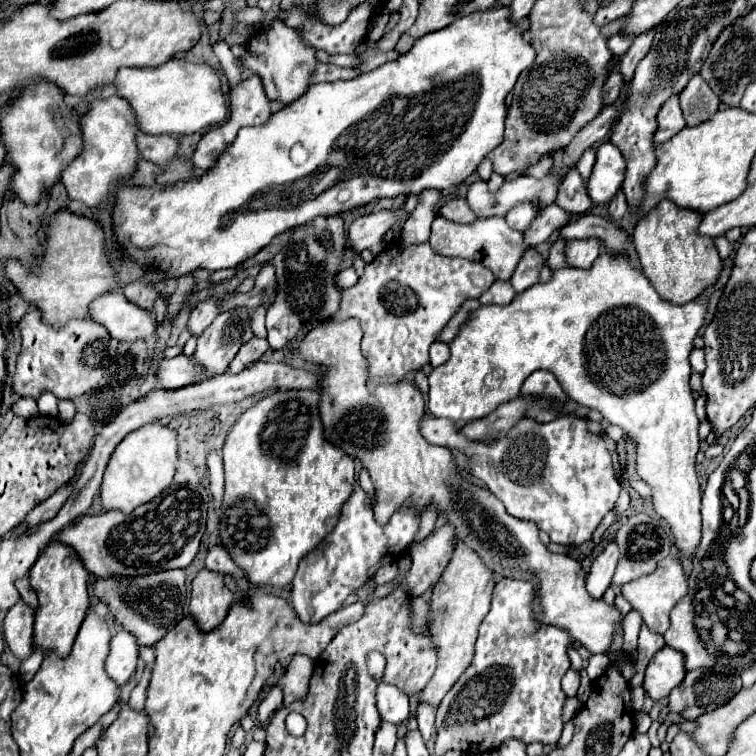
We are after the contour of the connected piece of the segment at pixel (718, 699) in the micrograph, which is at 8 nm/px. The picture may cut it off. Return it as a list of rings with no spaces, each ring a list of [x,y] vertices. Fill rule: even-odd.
[[[697,668],[697,670],[691,670],[687,672],[685,680],[671,690],[669,694],[669,712],[671,714],[677,714],[677,716],[683,716],[685,720],[697,720],[697,716],[705,714],[705,712],[711,712],[715,708],[719,708],[721,704],[729,702],[739,690],[741,690],[741,676],[739,676],[739,670],[733,670],[733,668],[725,668],[725,672],[717,672],[715,668]]]

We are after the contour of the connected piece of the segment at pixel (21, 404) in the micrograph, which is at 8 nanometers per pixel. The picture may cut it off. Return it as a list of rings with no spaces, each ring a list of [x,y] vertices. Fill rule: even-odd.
[[[19,398],[19,400],[11,406],[11,410],[13,410],[15,416],[25,416],[25,418],[39,414],[37,402],[35,402],[33,398]]]

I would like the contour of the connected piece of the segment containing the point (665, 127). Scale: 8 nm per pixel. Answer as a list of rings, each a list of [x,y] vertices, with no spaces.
[[[671,96],[671,98],[661,106],[661,110],[659,110],[659,114],[657,114],[657,124],[659,124],[659,126],[657,126],[655,136],[653,136],[653,142],[655,142],[655,144],[663,144],[665,140],[669,140],[671,136],[675,136],[677,132],[681,132],[681,130],[687,126],[677,96]]]

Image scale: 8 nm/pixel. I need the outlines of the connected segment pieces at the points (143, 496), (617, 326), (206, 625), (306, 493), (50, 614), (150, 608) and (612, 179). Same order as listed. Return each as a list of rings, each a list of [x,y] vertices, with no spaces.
[[[149,424],[139,430],[133,430],[131,434],[125,436],[125,440],[121,440],[121,444],[115,448],[107,464],[103,484],[99,490],[103,510],[105,512],[121,510],[129,514],[147,500],[153,500],[173,482],[175,466],[177,466],[177,440],[171,428],[161,424]]]
[[[601,254],[585,270],[555,270],[547,282],[527,288],[507,306],[477,308],[449,344],[451,358],[429,374],[429,412],[455,422],[483,418],[503,402],[517,398],[521,384],[531,372],[551,370],[571,400],[599,410],[605,422],[619,424],[626,435],[637,442],[637,472],[653,490],[655,512],[669,524],[679,558],[691,558],[701,542],[701,486],[695,472],[699,420],[689,388],[689,354],[693,350],[691,342],[703,326],[707,296],[685,306],[675,306],[663,300],[645,274],[633,266],[629,256]]]
[[[199,572],[193,578],[189,612],[201,632],[217,628],[225,620],[231,606],[233,606],[233,592],[225,586],[221,574]]]
[[[277,390],[239,418],[223,446],[227,486],[219,514],[221,546],[257,588],[289,586],[301,558],[313,552],[333,532],[343,504],[353,494],[355,462],[323,438],[317,404],[319,390]]]
[[[51,540],[37,558],[37,562],[33,564],[29,580],[39,598],[39,606],[35,610],[33,646],[43,654],[55,652],[57,656],[65,658],[71,652],[79,626],[89,608],[89,594],[87,594],[89,572],[85,570],[79,556],[71,548],[67,548],[57,540]]]
[[[165,570],[149,576],[103,576],[95,578],[93,592],[109,606],[115,622],[135,636],[139,646],[153,646],[159,642],[183,618],[187,600],[183,570]]]
[[[603,142],[597,150],[593,172],[587,180],[589,198],[595,204],[607,204],[621,190],[625,176],[623,172],[625,172],[623,154],[611,142]]]

